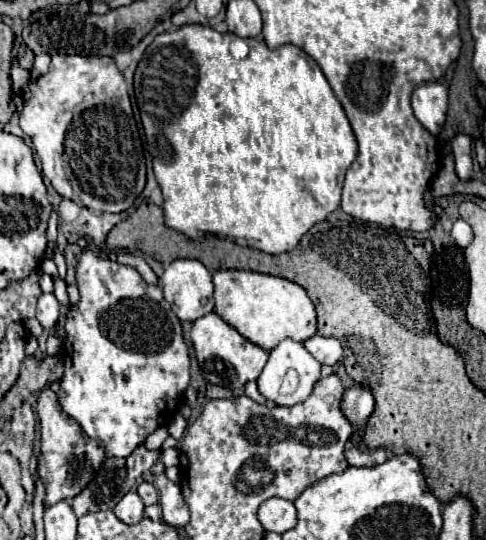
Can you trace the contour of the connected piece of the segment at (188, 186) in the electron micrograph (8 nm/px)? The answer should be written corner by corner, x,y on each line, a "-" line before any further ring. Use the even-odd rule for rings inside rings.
191,24
181,26
175,32
163,32
153,38
147,46
137,70
135,70
135,100
141,110
141,122
147,138
147,150
153,156
153,172
163,192
163,212
165,226
183,232
189,238
197,238
197,234
215,234
223,238
231,238
241,246
251,246
269,254
283,254
293,250
301,236
313,228
313,224
325,220
341,202
341,186
347,168
353,164
357,156
357,140
353,136
351,124
335,98
327,78
323,76
317,62
307,56
301,48
293,44
285,44
277,50
269,50
261,38
239,38
231,32
219,34
213,28

